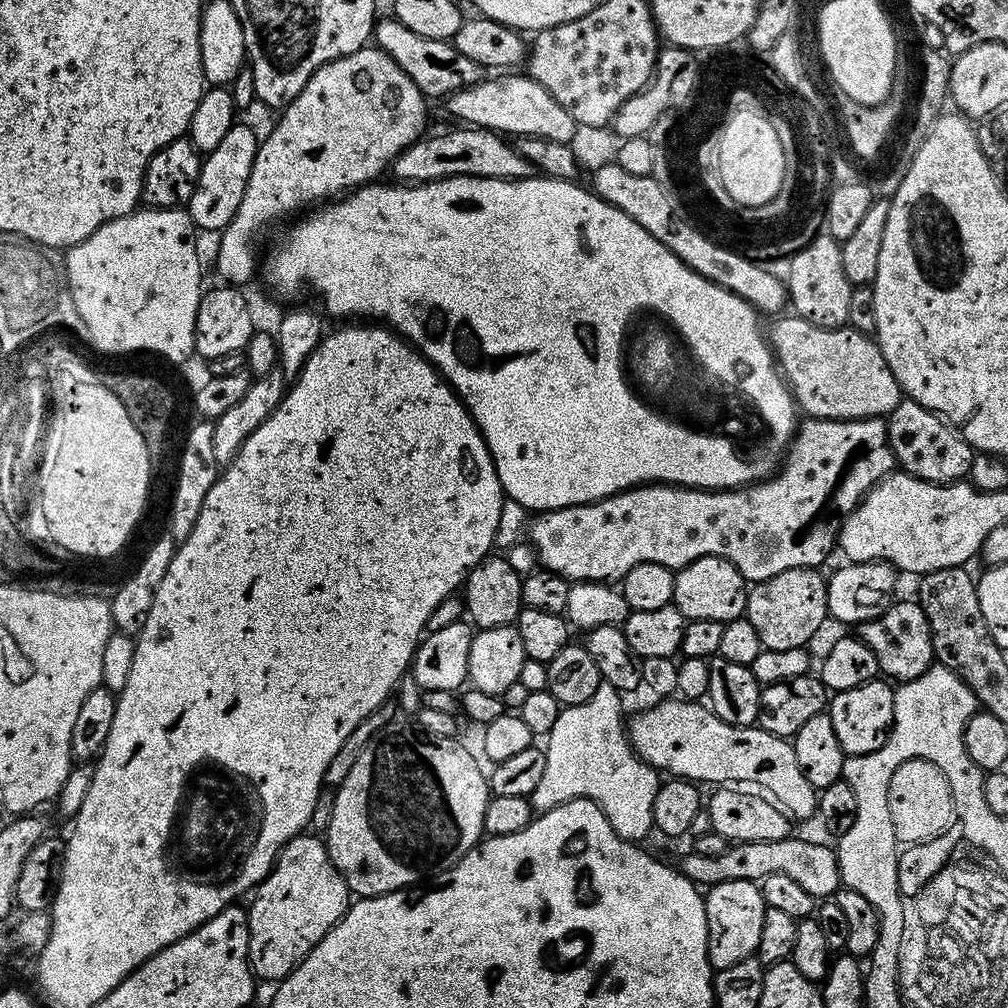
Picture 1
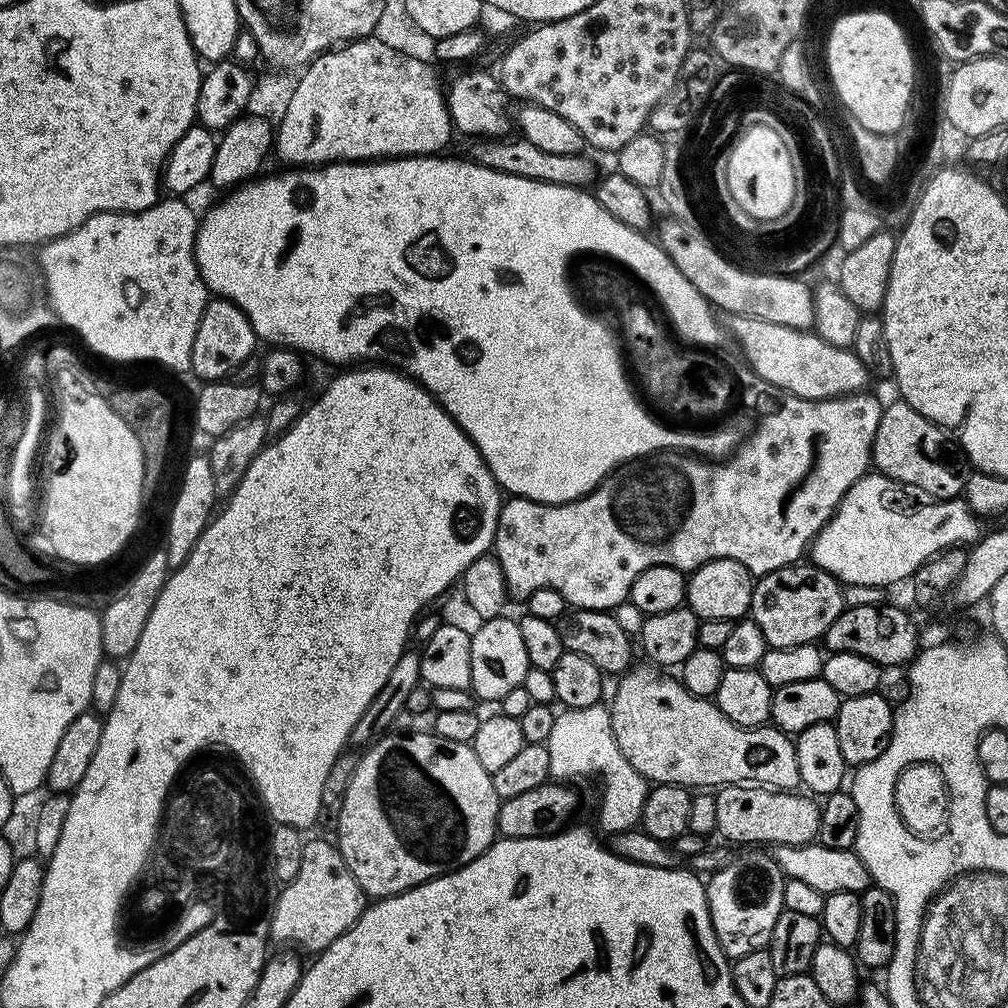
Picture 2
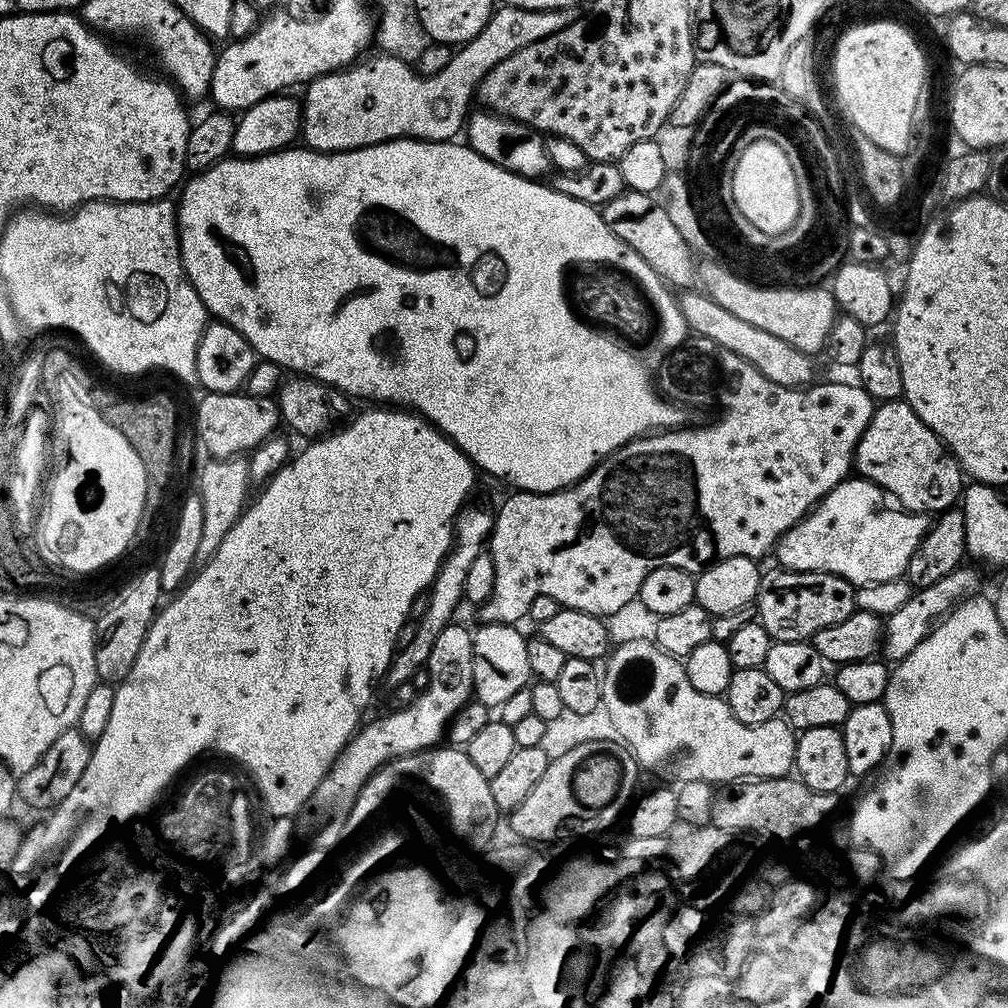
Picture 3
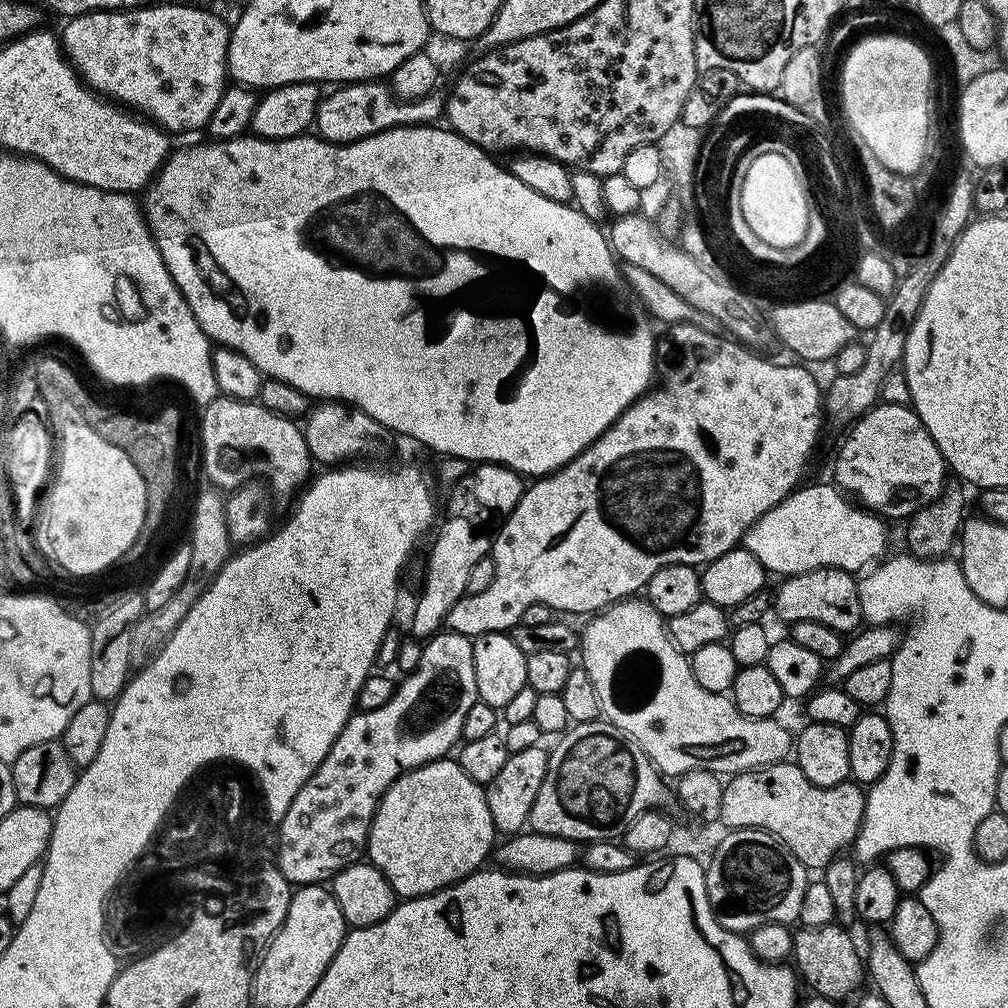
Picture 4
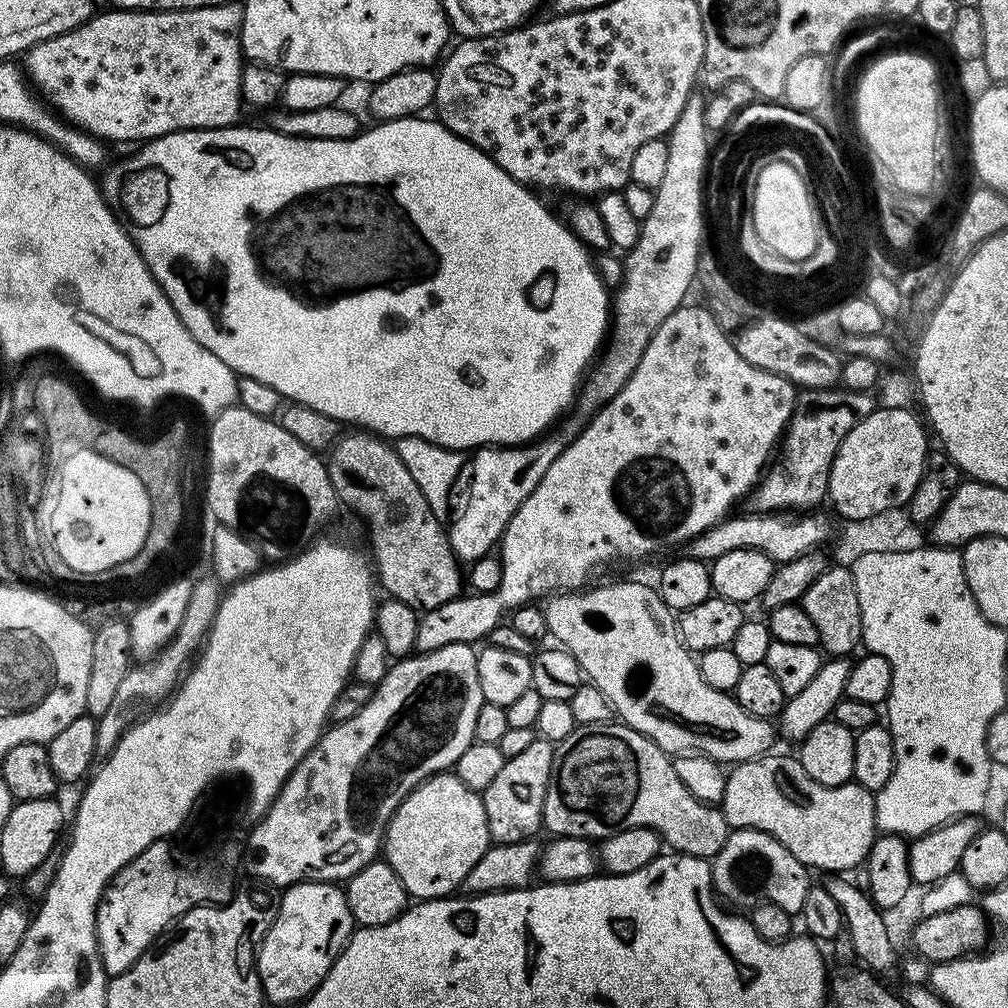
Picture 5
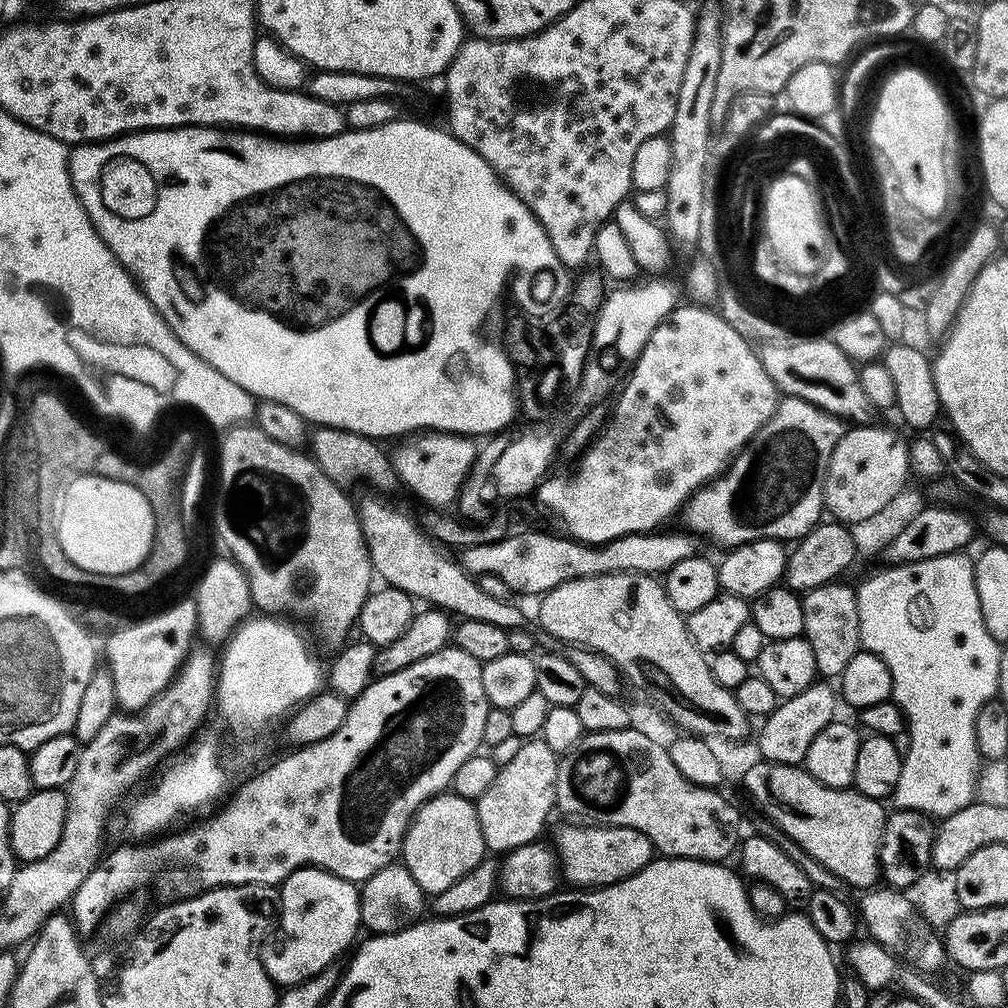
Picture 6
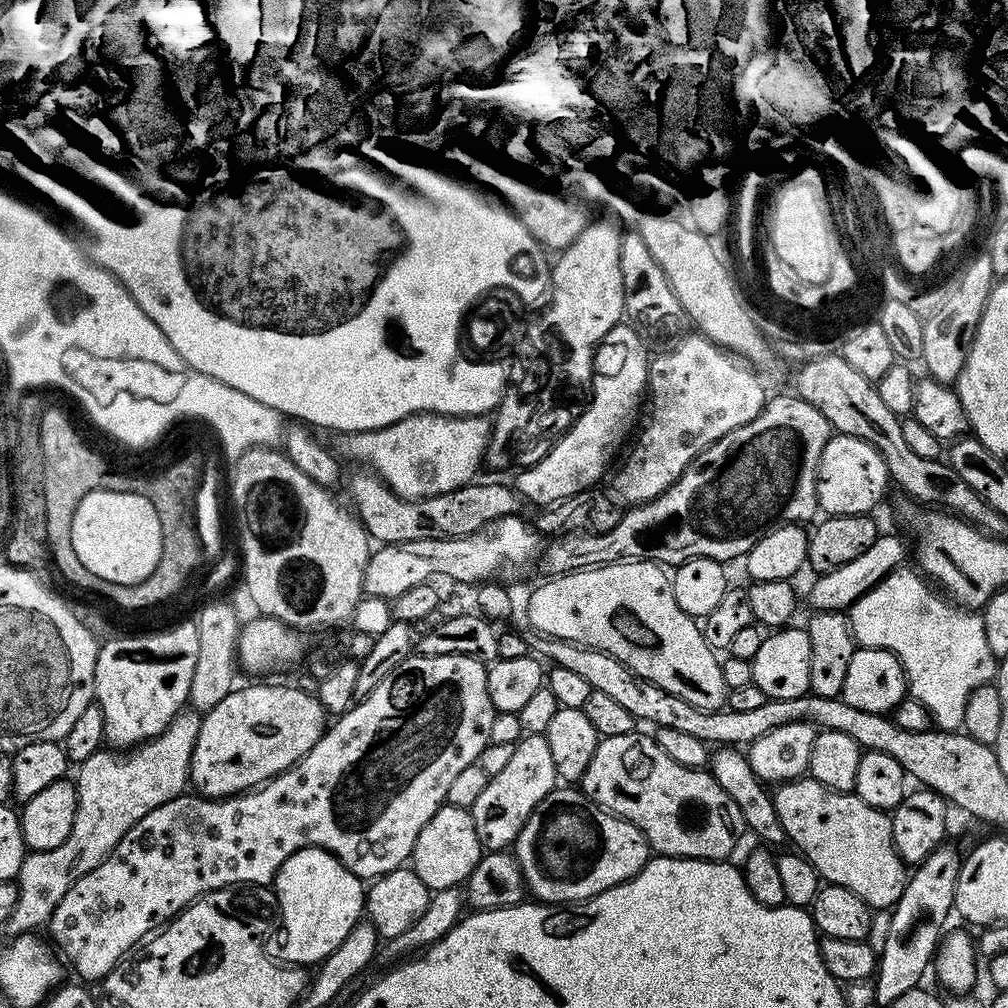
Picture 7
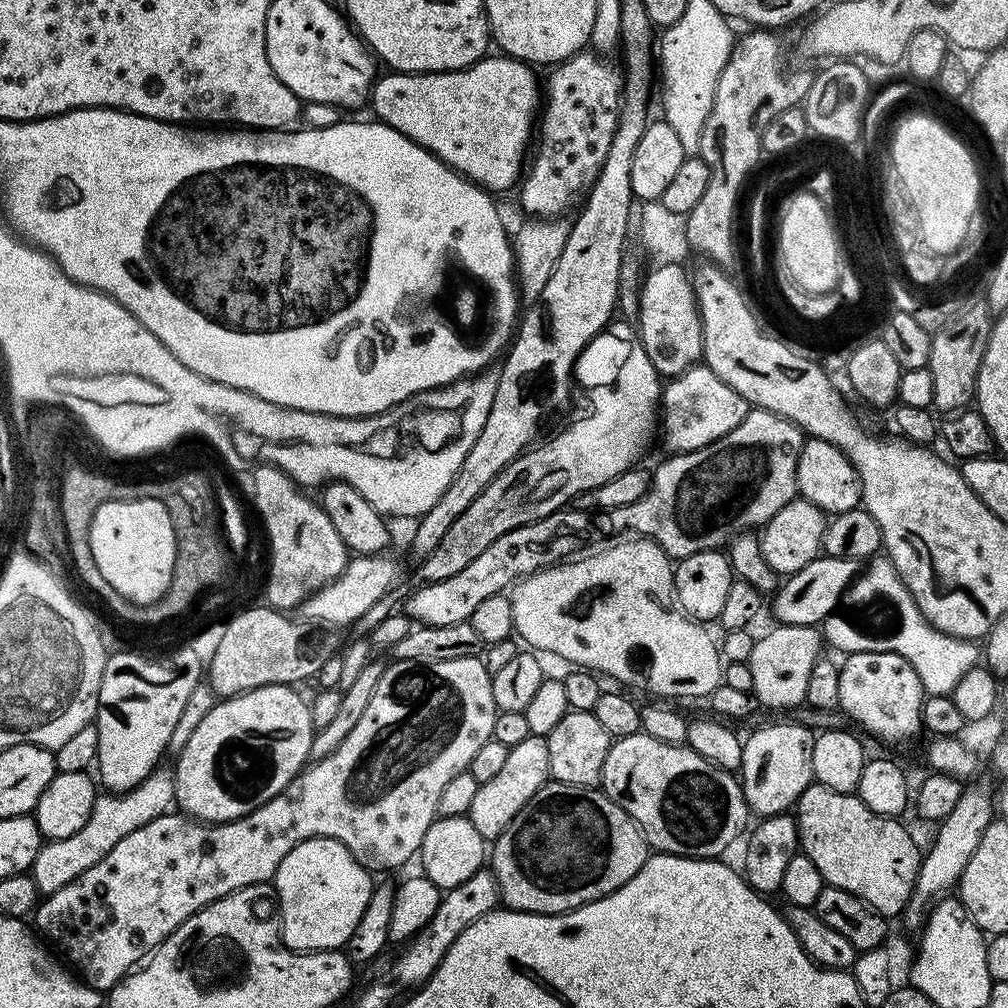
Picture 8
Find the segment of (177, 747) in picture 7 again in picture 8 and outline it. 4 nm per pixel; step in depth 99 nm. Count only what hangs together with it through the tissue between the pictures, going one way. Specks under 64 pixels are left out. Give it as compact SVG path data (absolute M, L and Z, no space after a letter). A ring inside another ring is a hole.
M163 770L151 772L141 784L128 792L97 795L90 810L90 818L86 818L86 826L82 826L78 834L41 843L30 869L30 875L34 878L41 897L62 890L62 886L86 874L90 866L98 866L98 862L102 862L102 858L106 858L106 854L110 854L110 850L114 850L114 846L118 846L118 842L122 842L126 834L134 834L134 830L146 826L146 822L165 815L171 809L168 807L173 807L175 798L176 781L173 773Z

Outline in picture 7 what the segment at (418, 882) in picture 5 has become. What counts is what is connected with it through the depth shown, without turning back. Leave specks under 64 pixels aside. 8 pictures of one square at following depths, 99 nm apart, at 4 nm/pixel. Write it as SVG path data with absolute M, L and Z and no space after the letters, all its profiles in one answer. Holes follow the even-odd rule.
M445 806L437 810L426 826L422 826L422 834L418 834L418 842L410 857L410 867L429 890L454 888L467 881L481 855L482 845L474 830L471 811Z

